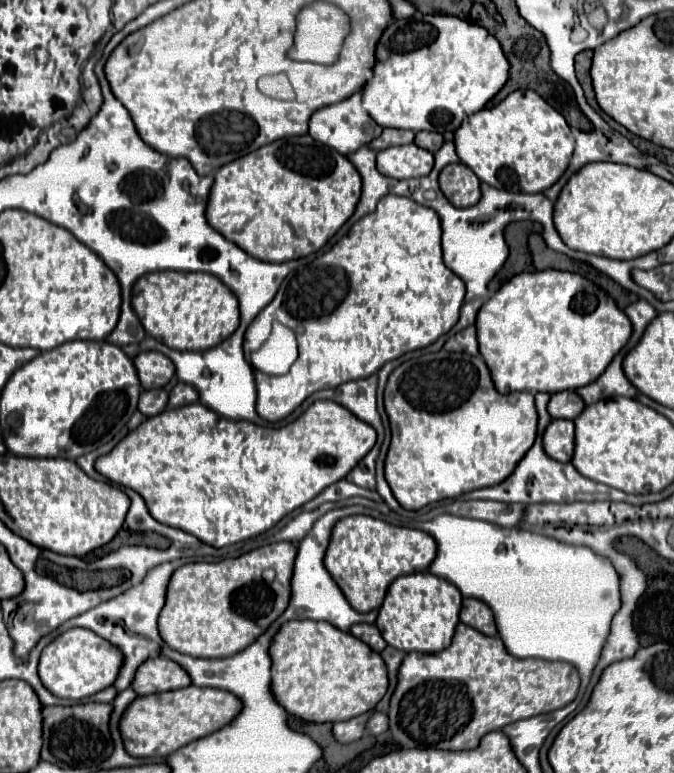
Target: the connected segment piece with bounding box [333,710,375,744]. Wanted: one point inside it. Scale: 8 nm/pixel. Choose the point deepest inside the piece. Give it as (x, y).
(350, 730)

